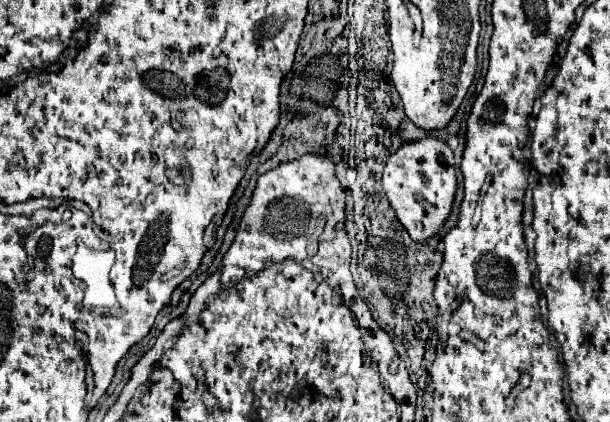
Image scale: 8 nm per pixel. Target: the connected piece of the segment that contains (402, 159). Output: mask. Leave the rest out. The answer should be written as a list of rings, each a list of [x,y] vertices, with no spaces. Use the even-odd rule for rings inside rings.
[[[436,136],[402,142],[402,146],[386,162],[382,190],[408,234],[418,242],[428,240],[442,228],[452,210],[456,194],[454,152]]]

